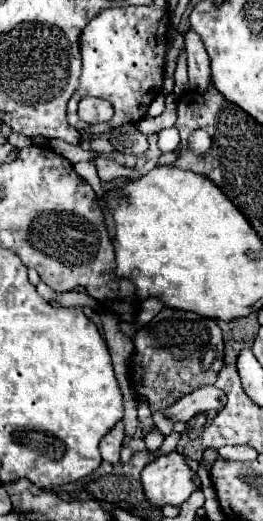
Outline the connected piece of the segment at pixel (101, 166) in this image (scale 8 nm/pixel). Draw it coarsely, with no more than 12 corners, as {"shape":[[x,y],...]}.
{"shape":[[103,156],[91,158],[101,182],[115,178],[137,180],[137,170],[119,166]]}

